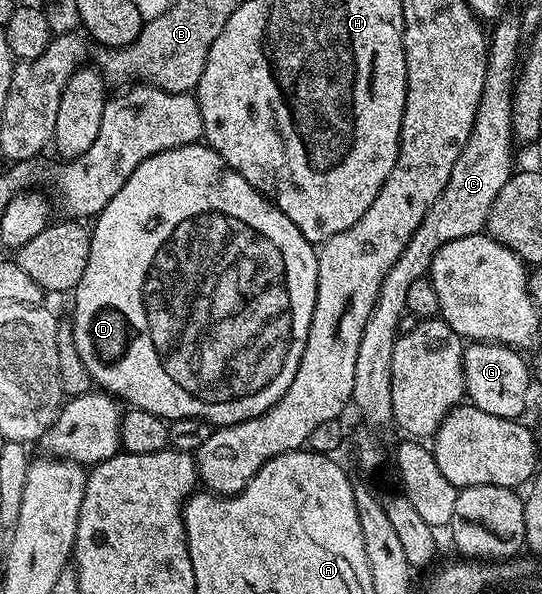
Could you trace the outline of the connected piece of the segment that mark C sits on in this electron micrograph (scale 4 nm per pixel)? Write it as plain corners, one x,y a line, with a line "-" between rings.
502,17
492,27
487,39
487,73
483,81
483,97
479,97
479,109
475,109
475,125
471,125
471,137
467,137
467,145
463,145
463,153
459,153
455,169
451,169
451,181
447,181
435,205
427,209
427,217
423,217
419,229
415,229
403,253
399,253
395,265
391,265
391,269
383,277
379,297
371,309
371,317
367,317
367,325
363,325
363,337
359,337
359,353
355,356
355,389
351,403
354,408
357,406
361,410
361,415
367,422
374,423
369,424
374,428
381,427
384,423
393,423
391,353
402,330
401,318
406,318
407,315
407,288
414,281
428,276
435,253
439,253
439,249
443,249
447,241
459,241
459,237
471,237
485,231
491,205
495,205
499,189
507,185
510,175
515,171
511,109
515,70
523,51
521,23
517,19

